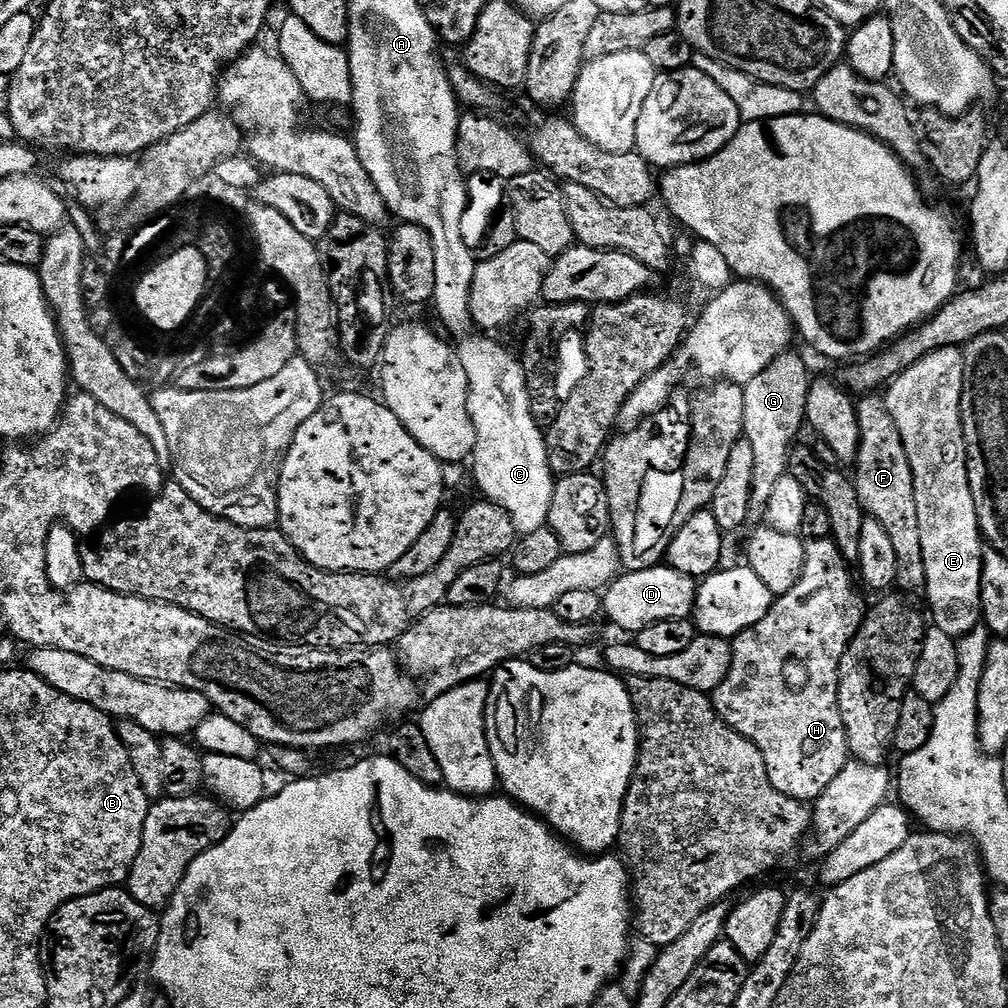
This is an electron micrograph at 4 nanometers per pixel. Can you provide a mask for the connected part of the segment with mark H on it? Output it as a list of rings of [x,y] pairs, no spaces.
[[[834,539],[811,541],[806,550],[806,566],[798,586],[794,586],[794,590],[790,590],[785,596],[775,597],[773,606],[766,614],[766,618],[762,618],[762,622],[758,622],[753,628],[748,628],[735,637],[732,652],[732,671],[729,672],[727,679],[722,682],[722,686],[716,689],[714,693],[716,710],[724,717],[724,721],[736,732],[750,738],[750,742],[754,742],[758,746],[758,750],[762,750],[774,790],[778,790],[795,800],[815,802],[824,793],[826,786],[830,786],[830,782],[834,782],[834,778],[838,778],[842,766],[846,766],[850,759],[846,726],[842,722],[842,710],[840,709],[840,663],[844,660],[846,650],[852,645],[856,631],[864,623],[866,604],[860,601],[860,596],[856,593],[855,586],[852,585],[852,576],[848,573],[848,566],[850,566],[849,561],[840,552],[840,548],[836,545]]]

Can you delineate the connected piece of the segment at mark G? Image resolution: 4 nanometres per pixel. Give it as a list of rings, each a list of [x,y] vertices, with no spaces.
[[[789,350],[783,352],[777,360],[772,362],[770,366],[766,366],[766,370],[762,370],[762,374],[758,374],[758,378],[754,378],[750,383],[743,385],[745,392],[745,422],[743,435],[750,442],[750,446],[754,446],[754,482],[752,483],[752,507],[756,510],[767,509],[768,503],[771,500],[771,494],[774,492],[774,486],[777,485],[778,480],[783,476],[789,475],[788,460],[791,458],[791,452],[794,445],[797,443],[796,435],[803,430],[804,424],[806,428],[806,421],[810,416],[810,409],[808,407],[808,395],[810,394],[810,386],[812,385],[813,377],[808,376],[808,364],[802,357],[796,353],[796,350]]]

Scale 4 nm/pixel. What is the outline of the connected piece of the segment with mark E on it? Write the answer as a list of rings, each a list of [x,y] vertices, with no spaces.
[[[946,347],[940,351],[936,351],[933,355],[927,355],[926,358],[920,359],[918,363],[915,363],[910,370],[903,372],[900,376],[897,376],[892,383],[887,387],[884,396],[884,401],[887,409],[890,410],[891,417],[894,418],[894,422],[898,426],[898,430],[902,434],[902,442],[906,446],[906,454],[910,466],[912,467],[912,473],[916,479],[917,489],[922,493],[924,501],[920,503],[920,520],[919,528],[922,530],[922,548],[923,554],[926,558],[926,576],[928,582],[926,585],[926,593],[928,592],[928,600],[932,603],[932,616],[934,619],[935,627],[941,628],[947,636],[953,638],[961,638],[967,635],[968,632],[974,630],[974,628],[981,623],[982,613],[980,611],[980,591],[982,590],[982,562],[986,555],[986,548],[984,545],[984,538],[980,531],[980,517],[979,517],[979,505],[978,496],[973,484],[972,477],[968,468],[968,448],[967,437],[964,435],[964,426],[966,423],[965,417],[960,416],[961,410],[964,410],[964,399],[966,396],[967,385],[967,364],[964,360],[964,353],[960,348]]]

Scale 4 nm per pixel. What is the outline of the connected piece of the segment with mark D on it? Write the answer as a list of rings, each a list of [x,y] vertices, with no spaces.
[[[657,566],[637,572],[625,571],[603,593],[602,608],[618,627],[625,628],[629,634],[635,634],[647,624],[659,620],[689,619],[696,606],[697,593],[697,581],[670,566]]]

